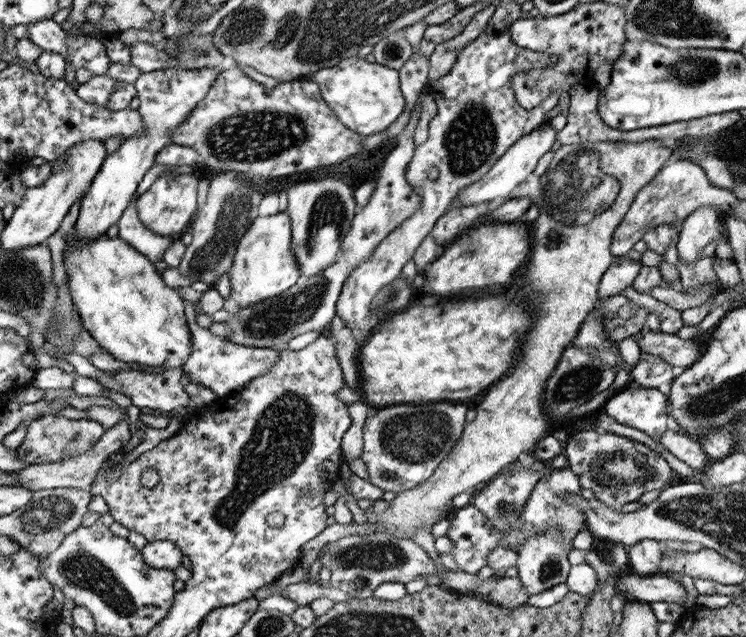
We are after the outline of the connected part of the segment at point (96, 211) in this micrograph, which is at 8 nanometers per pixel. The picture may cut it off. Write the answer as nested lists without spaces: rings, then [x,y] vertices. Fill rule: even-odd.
[[[180,67],[154,72],[144,72],[134,86],[140,100],[137,112],[142,116],[144,128],[140,135],[124,139],[119,148],[104,160],[99,174],[88,192],[80,201],[74,237],[78,239],[98,238],[116,225],[131,204],[142,177],[155,164],[156,155],[172,144],[172,132],[192,115],[195,108],[214,86],[221,70],[218,68],[182,69]]]

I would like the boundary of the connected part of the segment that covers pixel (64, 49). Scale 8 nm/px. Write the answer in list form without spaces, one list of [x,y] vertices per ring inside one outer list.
[[[54,19],[38,20],[27,25],[28,38],[43,51],[60,54],[66,64],[74,67],[74,72],[79,68],[88,68],[93,75],[106,74],[111,61],[106,53],[106,45],[100,39],[88,35],[72,36]]]

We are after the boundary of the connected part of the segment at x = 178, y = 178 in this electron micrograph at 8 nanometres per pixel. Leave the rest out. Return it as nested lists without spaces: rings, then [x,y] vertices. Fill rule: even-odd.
[[[166,172],[160,175],[150,188],[136,200],[136,209],[140,221],[162,236],[180,234],[192,220],[192,214],[198,206],[198,178],[189,174]]]

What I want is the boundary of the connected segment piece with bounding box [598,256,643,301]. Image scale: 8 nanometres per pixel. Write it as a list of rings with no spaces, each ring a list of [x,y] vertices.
[[[628,256],[617,257],[600,280],[598,301],[604,301],[606,297],[622,294],[622,289],[633,286],[642,266],[641,261],[629,259]]]

